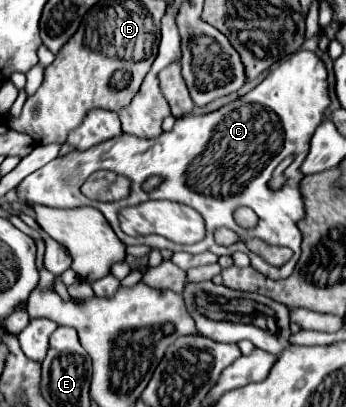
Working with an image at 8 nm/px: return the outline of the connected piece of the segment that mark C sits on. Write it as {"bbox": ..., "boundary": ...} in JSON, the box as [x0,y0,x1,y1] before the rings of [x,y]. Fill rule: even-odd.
{"bbox":[16,51,330,279],"boundary":[[[298,51],[288,61],[270,71],[270,75],[256,89],[220,107],[218,111],[206,115],[186,115],[182,119],[177,119],[172,131],[164,131],[156,139],[138,139],[132,135],[120,135],[102,141],[86,151],[70,151],[66,155],[58,155],[38,171],[30,173],[16,187],[16,193],[18,199],[26,201],[28,205],[46,205],[56,209],[94,207],[106,217],[106,221],[112,225],[114,233],[124,245],[148,245],[154,249],[172,249],[186,253],[212,251],[216,255],[234,255],[236,251],[244,251],[250,257],[252,267],[258,269],[262,275],[270,279],[286,279],[292,275],[302,251],[300,249],[302,235],[296,225],[304,215],[302,195],[298,191],[302,173],[298,171],[298,167],[308,151],[310,137],[322,123],[328,105],[330,97],[328,97],[324,63],[312,51]],[[290,155],[294,157],[294,161],[284,171],[286,183],[278,191],[270,191],[266,183],[274,167]],[[98,169],[108,169],[114,171],[116,175],[130,179],[130,195],[126,199],[112,203],[86,199],[80,193],[80,185],[92,171]],[[148,177],[162,177],[162,183],[152,191],[144,191],[142,183]],[[150,199],[178,201],[196,209],[206,223],[206,237],[194,245],[178,245],[158,235],[126,237],[118,227],[118,211],[122,207],[138,205]],[[238,207],[250,207],[258,215],[256,227],[244,229],[234,221],[232,215]],[[218,227],[228,227],[242,237],[246,235],[258,237],[268,245],[290,247],[294,255],[286,265],[274,267],[260,255],[248,251],[242,241],[230,247],[216,245],[212,233]]]}

